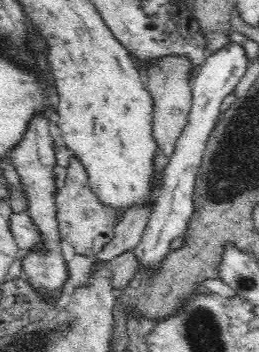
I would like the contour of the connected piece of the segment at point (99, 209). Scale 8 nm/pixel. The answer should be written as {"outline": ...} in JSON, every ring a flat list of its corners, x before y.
{"outline":[[71,158,67,178,61,188,58,187,54,206,58,213,62,238,74,247,77,254,89,257,94,263,98,252,102,252,106,244,114,238,114,228,120,224,123,210,106,206,96,195,96,191,90,185,90,175,80,158]]}

